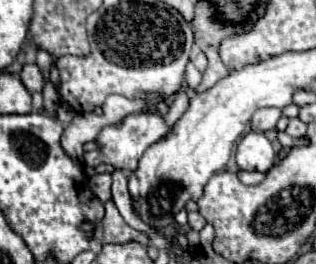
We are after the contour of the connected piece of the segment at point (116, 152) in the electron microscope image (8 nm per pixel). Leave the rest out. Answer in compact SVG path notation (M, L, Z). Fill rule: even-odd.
M139 112L139 114L131 114L127 118L123 118L119 124L113 124L113 126L105 126L99 136L97 136L97 142L99 142L99 156L101 156L101 162L105 164L111 164L115 168L121 168L125 172L135 172L137 170L137 164L143 156L143 152L153 146L155 142L163 140L167 134L171 132L171 126L165 122L163 114L159 112Z

